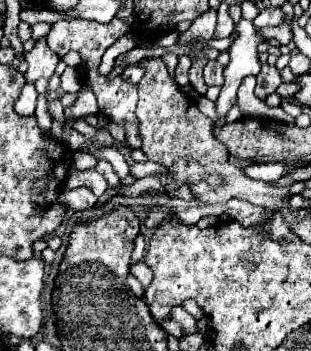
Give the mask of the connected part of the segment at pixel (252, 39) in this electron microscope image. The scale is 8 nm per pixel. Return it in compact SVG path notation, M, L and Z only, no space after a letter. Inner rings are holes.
M241 19L235 25L235 29L233 29L233 41L229 45L231 61L225 67L225 83L223 83L221 95L217 99L219 121L215 123L215 127L225 123L223 117L235 105L235 101L237 101L237 89L239 89L243 77L257 75L261 71L261 61L259 61L259 53L257 53L257 45L261 41L263 41L263 37L259 35L259 31L253 25L253 21Z

